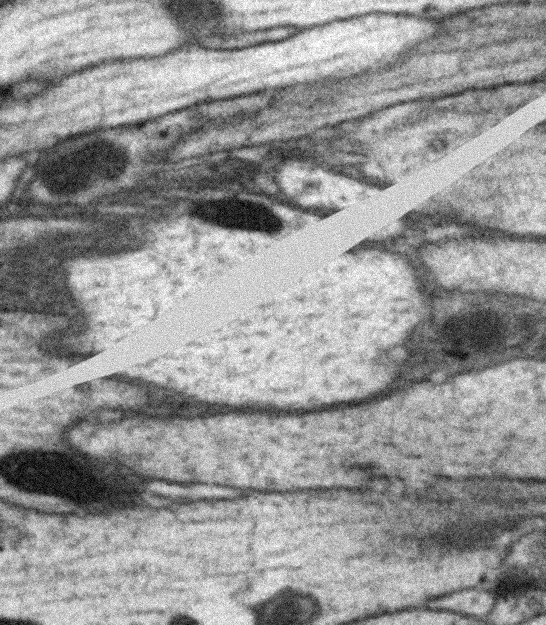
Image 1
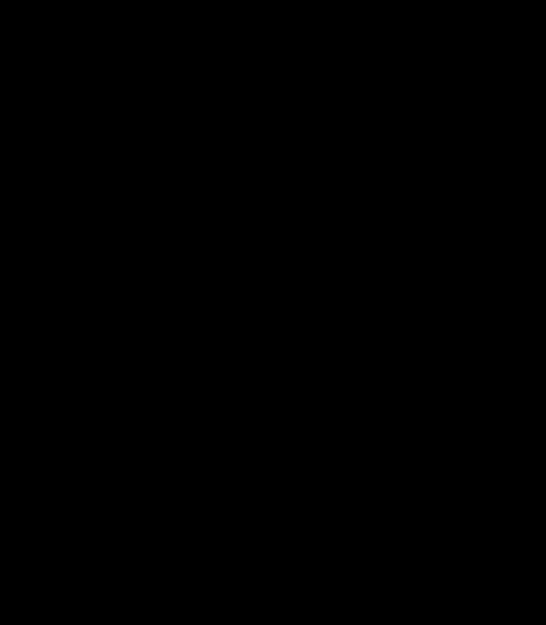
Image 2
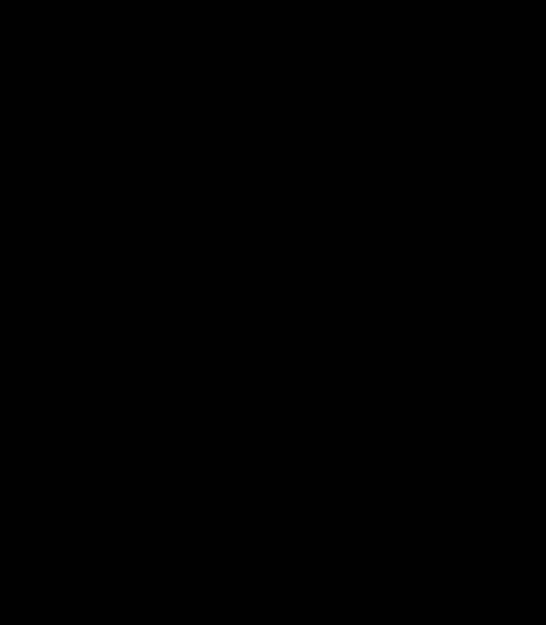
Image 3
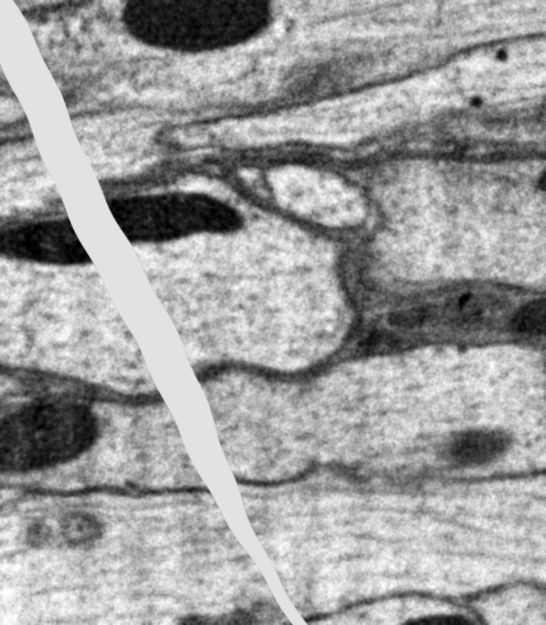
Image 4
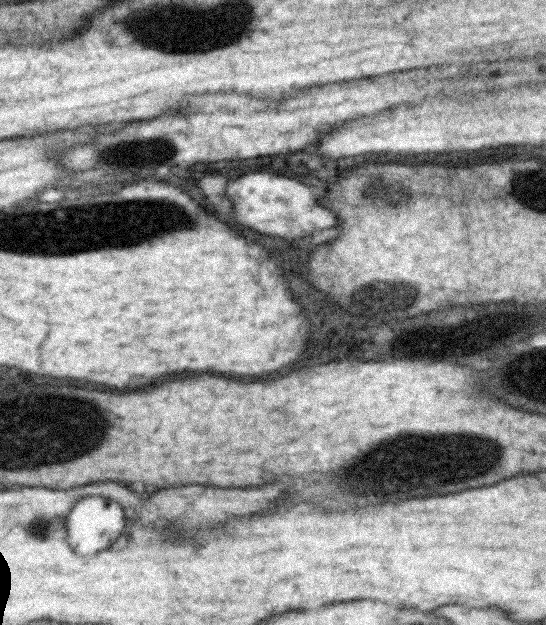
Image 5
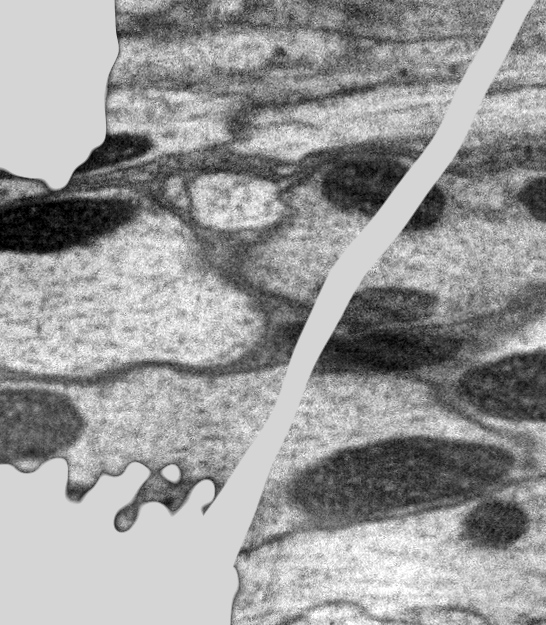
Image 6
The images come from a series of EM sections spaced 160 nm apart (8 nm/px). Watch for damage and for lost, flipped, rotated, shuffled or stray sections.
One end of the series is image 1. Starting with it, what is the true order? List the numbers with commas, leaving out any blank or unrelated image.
1, 4, 5, 6

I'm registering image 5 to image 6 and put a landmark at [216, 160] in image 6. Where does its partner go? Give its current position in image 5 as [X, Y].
[231, 168]

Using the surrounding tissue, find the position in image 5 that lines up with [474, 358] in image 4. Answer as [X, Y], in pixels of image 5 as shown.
[450, 370]

